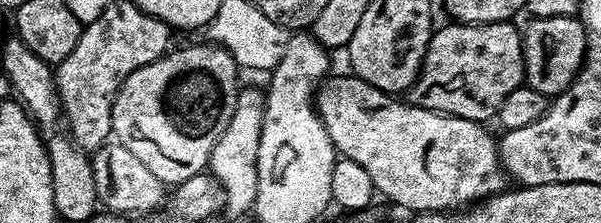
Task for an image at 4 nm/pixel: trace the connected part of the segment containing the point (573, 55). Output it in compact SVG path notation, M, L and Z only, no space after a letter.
M539 16L528 22L529 25L524 25L521 41L525 59L524 83L531 90L539 90L539 94L544 96L558 96L567 90L567 86L571 86L585 61L585 28L577 16Z

